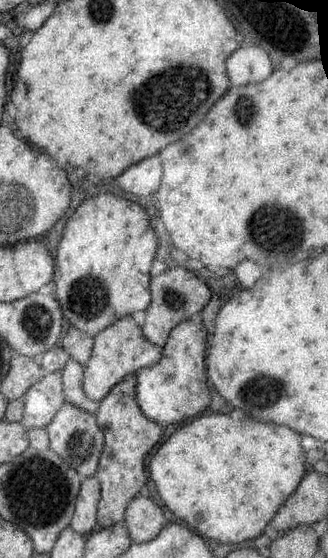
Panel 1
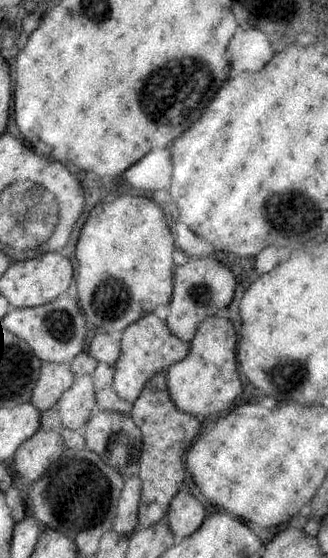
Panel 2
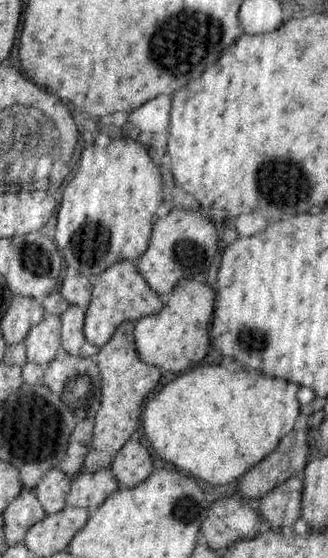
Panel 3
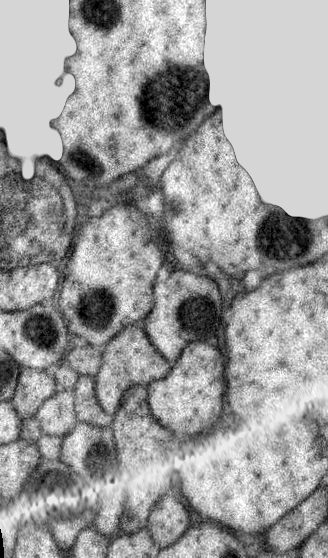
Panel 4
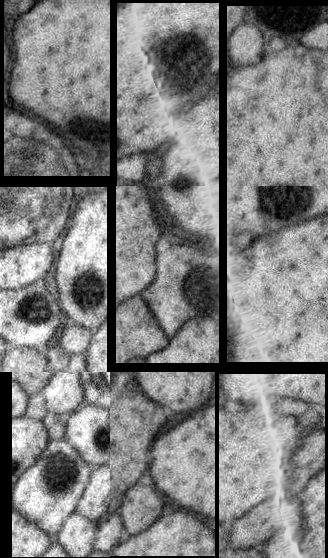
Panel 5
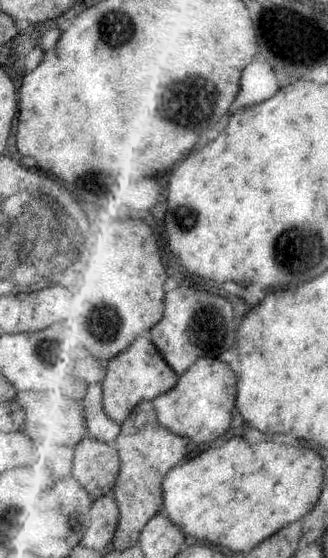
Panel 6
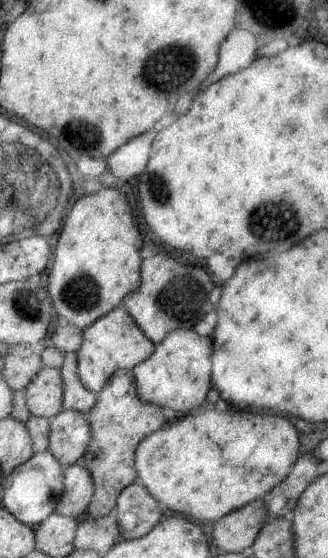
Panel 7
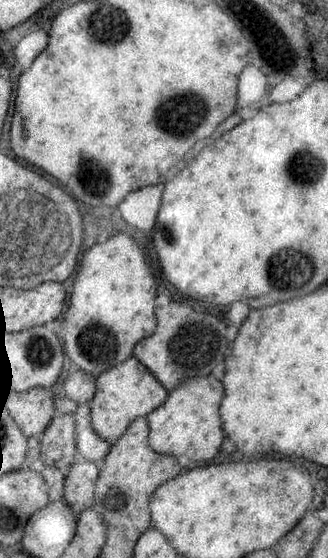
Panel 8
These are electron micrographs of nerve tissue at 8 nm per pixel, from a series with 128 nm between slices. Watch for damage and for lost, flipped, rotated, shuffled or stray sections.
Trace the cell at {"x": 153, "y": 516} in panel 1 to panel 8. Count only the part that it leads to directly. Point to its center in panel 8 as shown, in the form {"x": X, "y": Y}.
{"x": 154, "y": 557}

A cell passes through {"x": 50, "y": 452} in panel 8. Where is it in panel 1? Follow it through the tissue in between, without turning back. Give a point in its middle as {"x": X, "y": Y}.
{"x": 42, "y": 401}

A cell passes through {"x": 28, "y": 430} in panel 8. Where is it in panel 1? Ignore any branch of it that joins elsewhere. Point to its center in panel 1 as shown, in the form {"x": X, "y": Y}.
{"x": 24, "y": 371}

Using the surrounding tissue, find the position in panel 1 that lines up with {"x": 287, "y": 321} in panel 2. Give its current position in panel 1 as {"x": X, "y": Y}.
{"x": 262, "y": 340}

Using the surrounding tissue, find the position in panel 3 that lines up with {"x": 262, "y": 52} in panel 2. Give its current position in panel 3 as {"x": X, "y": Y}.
{"x": 274, "y": 14}

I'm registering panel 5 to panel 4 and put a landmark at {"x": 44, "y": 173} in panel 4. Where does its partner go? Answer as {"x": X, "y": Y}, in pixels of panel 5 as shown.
{"x": 48, "y": 138}

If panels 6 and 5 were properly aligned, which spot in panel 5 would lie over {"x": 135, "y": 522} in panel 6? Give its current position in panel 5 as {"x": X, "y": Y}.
{"x": 111, "y": 493}

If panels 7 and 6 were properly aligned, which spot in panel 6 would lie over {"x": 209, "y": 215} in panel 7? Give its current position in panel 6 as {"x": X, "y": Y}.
{"x": 229, "y": 249}

